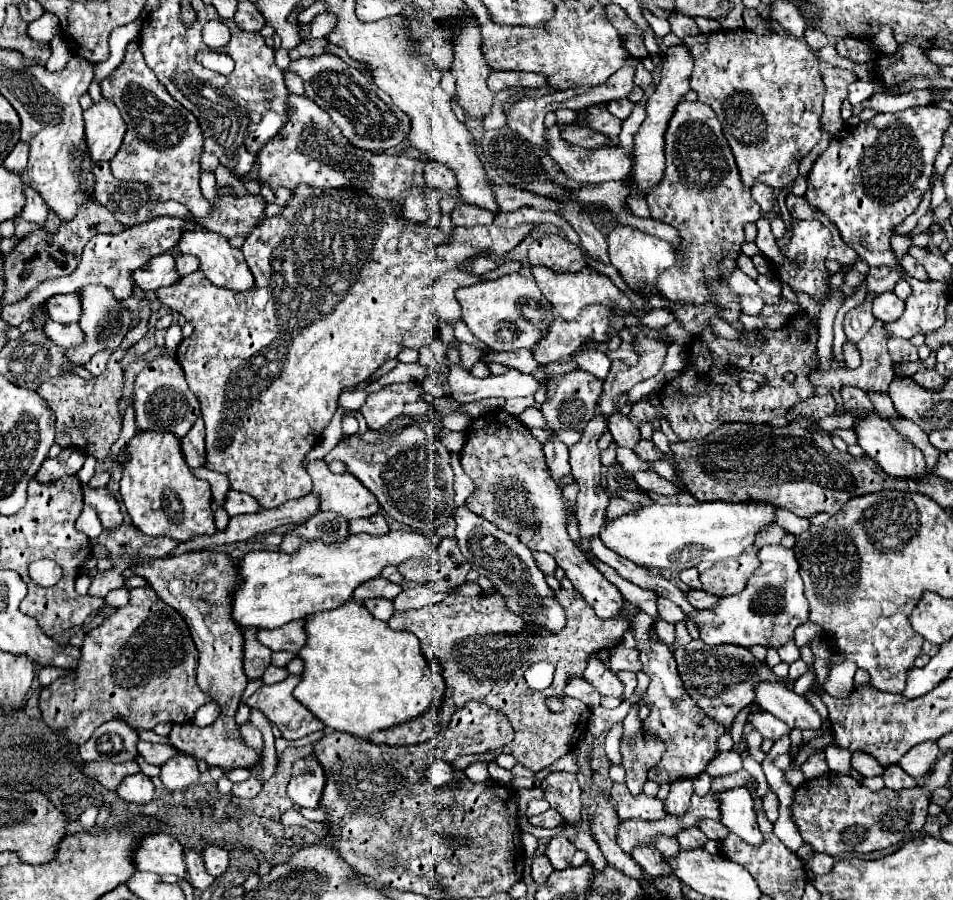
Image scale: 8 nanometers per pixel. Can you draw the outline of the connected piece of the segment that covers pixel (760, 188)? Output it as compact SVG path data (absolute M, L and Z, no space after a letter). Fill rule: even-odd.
M755 182L751 186L751 196L759 202L761 210L765 214L773 214L773 208L775 208L775 190L763 182Z

